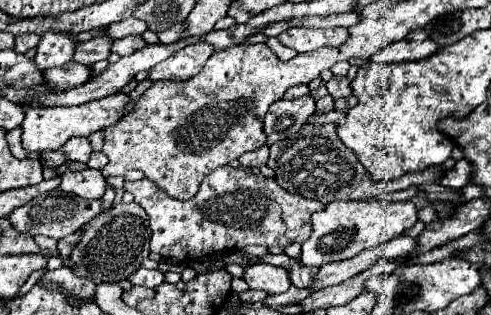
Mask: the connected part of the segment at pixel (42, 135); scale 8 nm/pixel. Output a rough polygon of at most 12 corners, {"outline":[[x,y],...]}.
{"outline":[[126,94],[80,106],[28,108],[26,152],[58,150],[72,136],[114,126]]}

